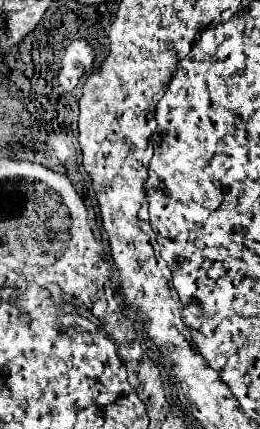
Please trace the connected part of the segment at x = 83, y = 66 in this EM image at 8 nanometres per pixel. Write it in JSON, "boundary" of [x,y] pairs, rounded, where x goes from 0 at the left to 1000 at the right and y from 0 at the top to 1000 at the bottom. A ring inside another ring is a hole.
{"boundary":[[[281,93],[250,112],[250,131],[235,140],[227,163],[227,196],[250,214],[273,214],[304,196],[304,182],[358,163],[358,140],[365,121],[327,93]]]}

